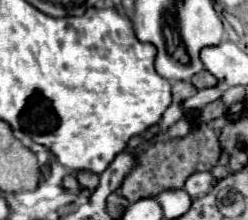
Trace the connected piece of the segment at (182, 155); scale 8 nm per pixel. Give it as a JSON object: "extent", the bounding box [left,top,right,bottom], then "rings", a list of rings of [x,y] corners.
{"extent":[119,133,221,201],"rings":[[[189,133],[189,141],[167,139],[167,141],[155,143],[137,157],[137,163],[131,169],[131,173],[125,177],[119,193],[125,199],[135,201],[139,197],[157,197],[161,191],[167,191],[167,189],[183,189],[189,175],[197,171],[211,171],[219,163],[219,157],[221,157],[221,145],[219,145],[217,135],[191,135]]]}

